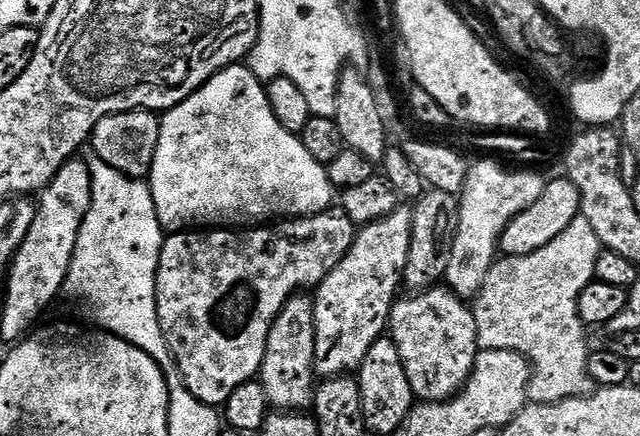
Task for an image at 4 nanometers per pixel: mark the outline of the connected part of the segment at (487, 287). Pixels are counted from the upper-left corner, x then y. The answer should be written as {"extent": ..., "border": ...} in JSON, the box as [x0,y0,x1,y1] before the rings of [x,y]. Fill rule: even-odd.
{"extent":[473,217,600,406],"border":[[[577,217],[565,232],[561,232],[561,236],[557,236],[557,240],[549,240],[545,248],[529,252],[529,256],[503,256],[496,260],[473,299],[480,350],[508,350],[527,359],[532,369],[527,385],[528,403],[553,406],[567,398],[587,398],[597,389],[588,374],[588,331],[579,316],[579,297],[590,282],[596,281],[595,268],[600,249],[597,232],[593,232],[589,220]],[[575,354],[581,354],[581,362],[575,362]]]}

